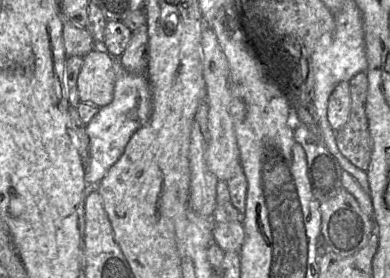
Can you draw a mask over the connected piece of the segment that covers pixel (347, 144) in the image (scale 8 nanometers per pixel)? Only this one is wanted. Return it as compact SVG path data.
M360 72L350 81L350 111L345 125L335 132L340 152L356 167L366 172L371 157L371 137L365 104L368 91L366 72Z

